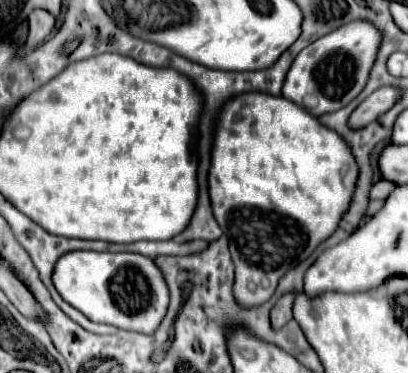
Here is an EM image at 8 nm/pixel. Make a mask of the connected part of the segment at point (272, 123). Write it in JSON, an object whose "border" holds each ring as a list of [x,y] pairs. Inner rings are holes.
{"border":[[[239,94],[239,98],[229,98],[219,110],[207,182],[213,214],[223,234],[229,238],[235,262],[233,292],[243,306],[267,302],[273,296],[279,278],[289,268],[297,266],[299,260],[305,260],[313,248],[337,228],[357,182],[355,158],[341,140],[339,134],[321,126],[317,118],[309,116],[309,112],[283,96]]]}

